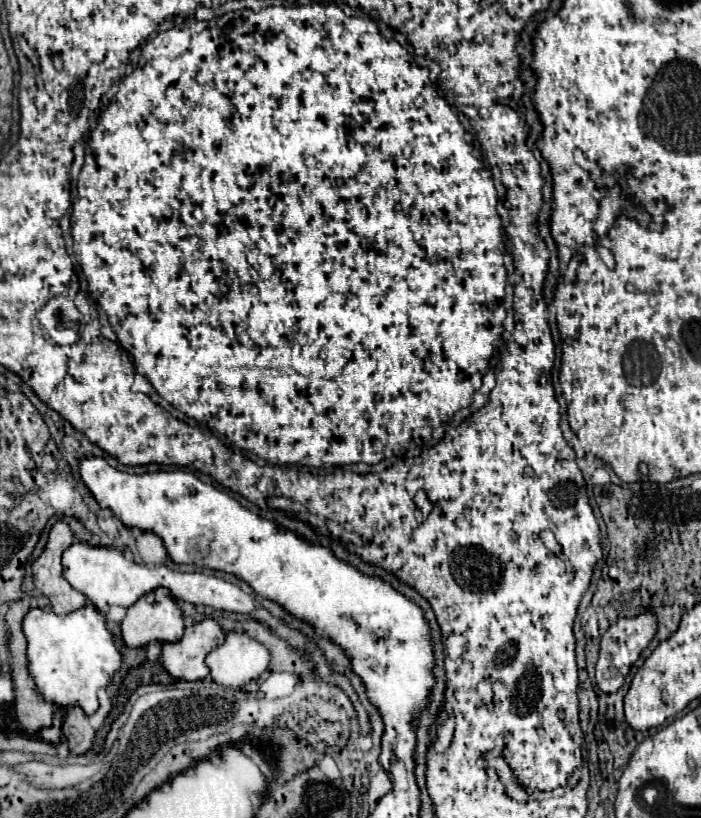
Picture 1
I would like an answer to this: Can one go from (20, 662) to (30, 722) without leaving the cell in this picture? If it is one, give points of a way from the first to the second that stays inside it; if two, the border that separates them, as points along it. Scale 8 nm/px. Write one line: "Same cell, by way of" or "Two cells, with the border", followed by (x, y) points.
Same cell, by way of (21, 692)

